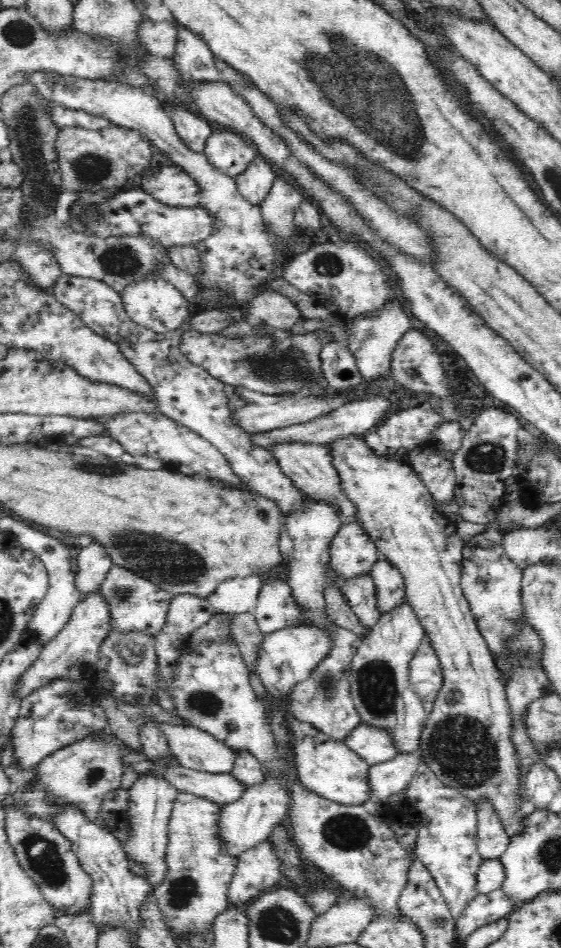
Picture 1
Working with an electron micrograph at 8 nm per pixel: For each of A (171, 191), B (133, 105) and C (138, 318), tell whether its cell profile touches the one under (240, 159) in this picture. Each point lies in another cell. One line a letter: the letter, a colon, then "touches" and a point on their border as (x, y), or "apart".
A: apart
B: touches (215, 166)
C: apart

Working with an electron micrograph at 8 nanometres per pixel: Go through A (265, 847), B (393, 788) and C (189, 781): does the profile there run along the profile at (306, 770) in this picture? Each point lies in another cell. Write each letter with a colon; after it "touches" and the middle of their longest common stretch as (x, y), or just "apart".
A: apart
B: touches (369, 783)
C: apart

